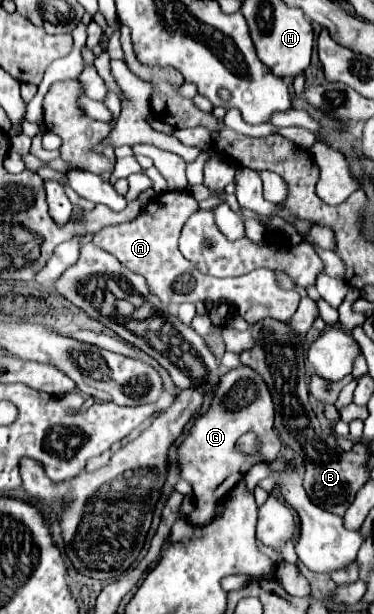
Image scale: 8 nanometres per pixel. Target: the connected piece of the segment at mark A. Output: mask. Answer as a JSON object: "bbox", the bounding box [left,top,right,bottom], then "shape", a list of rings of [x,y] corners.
{"bbox":[93,191,301,325],"shape":[[[165,191],[153,197],[137,219],[97,231],[93,235],[93,243],[111,253],[129,271],[143,275],[149,291],[157,295],[163,303],[233,303],[235,313],[241,313],[241,317],[249,325],[255,325],[263,319],[291,319],[297,311],[301,295],[297,291],[281,289],[271,269],[255,269],[243,277],[219,279],[203,275],[191,261],[181,255],[181,251],[177,249],[181,227],[197,209],[197,201],[189,191]]]}

